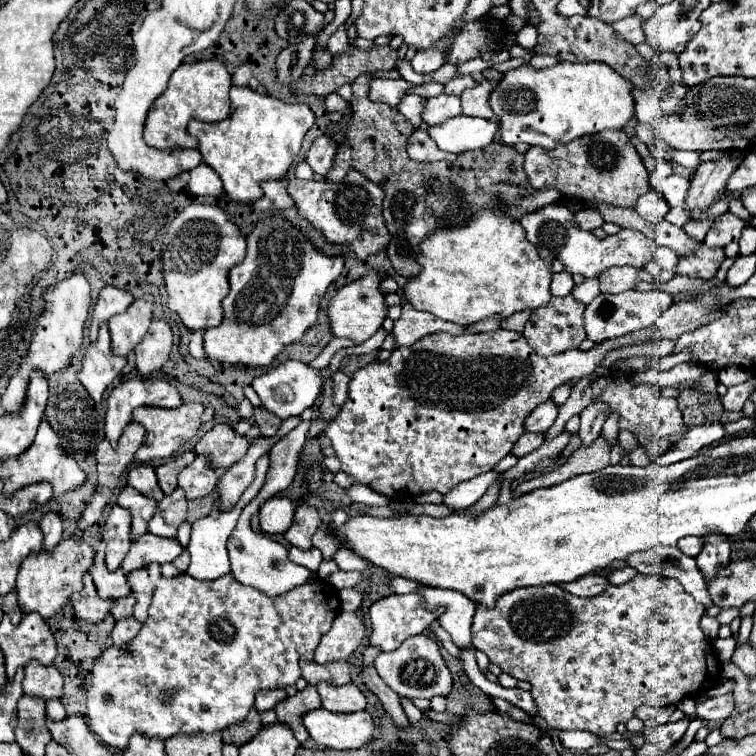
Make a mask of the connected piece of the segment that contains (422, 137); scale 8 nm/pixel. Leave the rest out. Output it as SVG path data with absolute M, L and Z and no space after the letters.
M414 129L414 133L408 139L406 151L408 151L408 157L414 161L440 161L440 159L454 161L456 159L454 153L440 151L424 129Z

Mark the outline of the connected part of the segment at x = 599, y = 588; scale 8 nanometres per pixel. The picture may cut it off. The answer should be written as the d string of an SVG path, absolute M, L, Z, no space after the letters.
M584 575L584 579L576 579L576 583L560 583L558 587L562 587L564 591L572 595L594 597L594 595L600 595L608 587L608 581L602 575Z

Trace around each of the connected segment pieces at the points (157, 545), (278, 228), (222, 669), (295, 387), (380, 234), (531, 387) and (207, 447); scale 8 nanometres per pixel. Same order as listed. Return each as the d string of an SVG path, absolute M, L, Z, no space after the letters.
M142 535L140 539L132 541L130 551L122 563L124 573L130 573L134 569L142 569L148 563L172 563L182 553L182 545L178 539L164 539L156 535Z
M270 213L264 219L260 219L246 237L246 243L248 247L244 261L232 267L232 271L228 273L230 293L222 301L224 319L218 327L212 327L204 333L204 349L208 357L218 363L266 367L286 345L300 339L306 333L306 329L316 323L320 299L324 297L330 283L334 283L340 277L344 257L324 255L296 225L292 225L292 221L278 213Z
M180 573L180 575L170 577L170 579L160 577L158 583L156 583L152 605L150 605L150 615L146 619L146 623L142 625L140 633L136 635L136 639L132 639L132 643L128 643L128 647L124 647L124 649L118 649L114 645L108 647L94 661L92 685L88 689L88 719L90 719L90 727L106 745L110 745L114 749L124 749L128 745L128 739L136 731L144 733L146 737L166 741L168 737L172 737L176 733L214 733L214 731L226 729L228 725L240 723L240 721L244 721L248 711L254 707L254 695L260 689L286 687L286 685L294 685L298 681L298 677L300 677L300 667L298 667L300 657L312 661L316 643L330 629L330 625L332 625L336 615L338 615L338 591L324 579L310 579L302 587L294 587L292 591L288 591L284 595L268 597L268 595L264 595L262 591L258 591L254 587L240 585L236 579L232 579L232 575L224 575L224 577L214 579L214 581L196 581L188 573Z
M292 359L256 377L252 381L252 387L258 393L258 397L262 399L262 407L272 411L280 419L288 419L294 415L302 415L308 407L316 405L316 399L320 397L320 391L322 391L322 379L320 379L320 369L314 369L308 363Z
M352 169L338 183L326 179L322 181L292 179L288 181L288 193L296 201L300 215L306 217L318 231L322 231L330 243L350 243L350 247L362 261L386 249L390 235L382 217L384 191L376 183L364 179L364 173Z
M716 299L706 305L674 303L648 329L620 339L608 339L590 351L572 349L550 357L536 355L524 335L516 331L496 329L492 333L456 337L448 333L432 333L410 347L394 349L386 361L374 361L358 369L348 387L348 401L342 405L340 415L326 427L324 435L330 439L336 457L342 463L342 471L386 495L390 501L414 499L426 491L448 493L454 485L490 471L502 457L506 457L516 439L524 433L524 419L534 407L550 399L554 387L560 387L574 377L588 377L608 351L634 345L648 339L650 333L658 333L662 339L678 339L682 333L694 331L696 327L718 319L726 311L728 303L730 301L724 299Z
M218 423L214 425L194 447L194 453L212 455L210 467L226 469L238 463L248 451L248 439L240 437L230 425Z

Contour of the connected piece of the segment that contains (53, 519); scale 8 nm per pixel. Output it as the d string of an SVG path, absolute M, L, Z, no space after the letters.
M58 511L44 513L40 527L44 533L44 547L48 547L48 551L54 549L62 541L62 515Z

